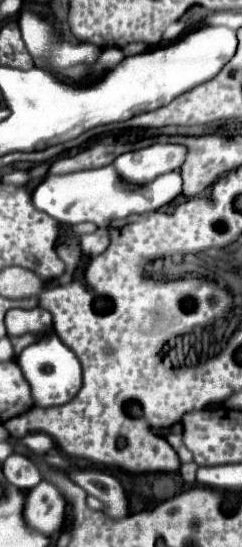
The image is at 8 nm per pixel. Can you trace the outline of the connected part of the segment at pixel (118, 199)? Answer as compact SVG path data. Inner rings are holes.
M113 165L89 171L77 171L69 175L47 175L45 181L33 191L33 205L61 221L63 225L77 225L93 221L99 227L107 227L113 219L125 219L133 213L157 211L181 195L181 175L177 171L165 173L145 185L129 185L121 181Z

